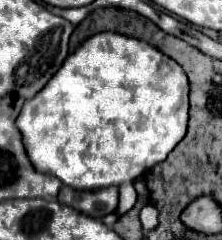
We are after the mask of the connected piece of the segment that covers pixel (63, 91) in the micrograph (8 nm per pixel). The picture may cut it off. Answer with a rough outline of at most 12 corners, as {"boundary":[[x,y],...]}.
{"boundary":[[92,36],[16,118],[34,170],[88,192],[184,138],[188,78]]}

